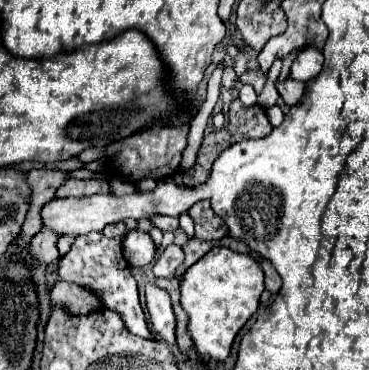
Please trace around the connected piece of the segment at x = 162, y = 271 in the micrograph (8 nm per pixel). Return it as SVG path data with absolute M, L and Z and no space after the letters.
M168 245L160 253L160 257L154 263L154 269L152 271L154 271L156 277L174 277L176 275L176 269L182 265L182 261L184 261L182 249L178 245Z

